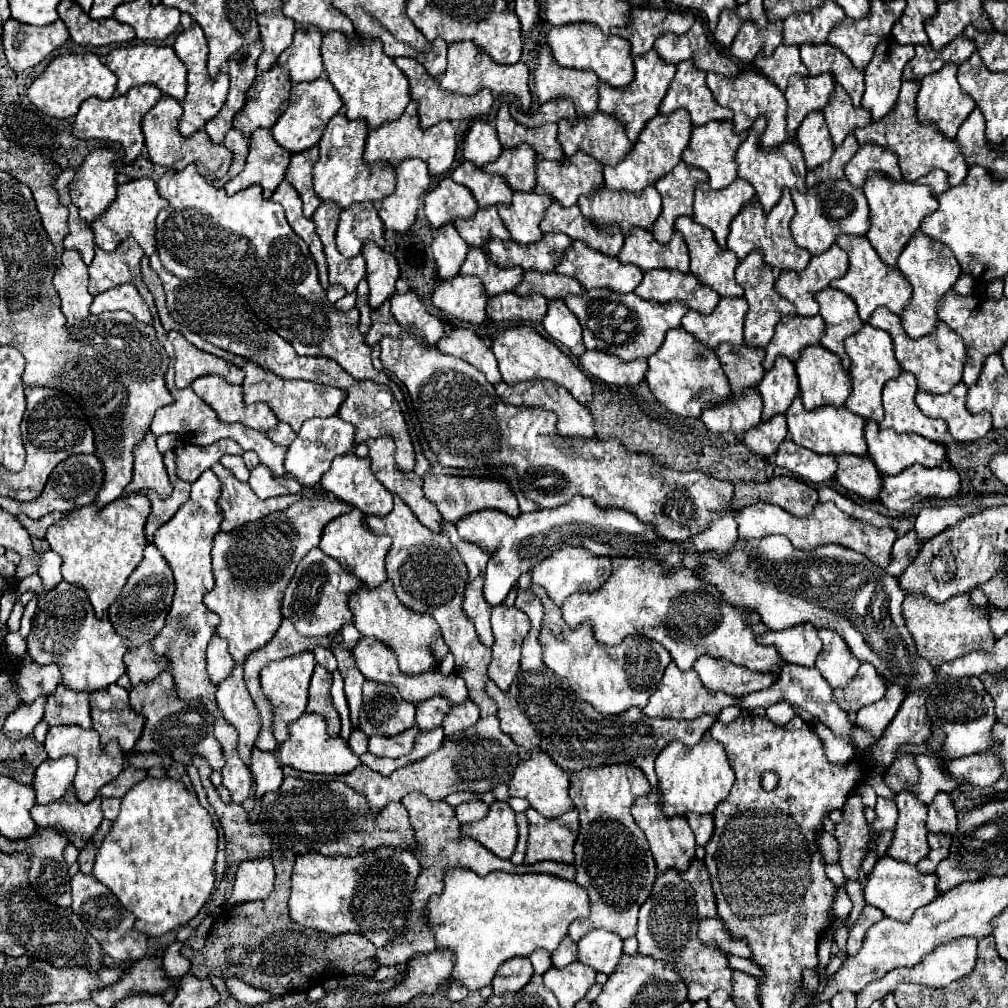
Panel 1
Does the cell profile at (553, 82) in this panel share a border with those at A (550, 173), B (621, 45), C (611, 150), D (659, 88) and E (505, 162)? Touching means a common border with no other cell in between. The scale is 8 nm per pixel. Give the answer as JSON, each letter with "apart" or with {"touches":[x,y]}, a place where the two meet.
{"A":"apart","B":{"touches":[569,67]},"C":{"touches":[587,115]},"D":{"touches":[598,93]},"E":"apart"}

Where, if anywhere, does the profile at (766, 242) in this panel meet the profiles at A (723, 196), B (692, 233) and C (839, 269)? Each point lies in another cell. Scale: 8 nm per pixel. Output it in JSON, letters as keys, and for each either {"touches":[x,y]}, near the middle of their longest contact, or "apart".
{"A":{"touches":[734,217]},"B":{"touches":[733,252]},"C":{"touches":[795,269]}}

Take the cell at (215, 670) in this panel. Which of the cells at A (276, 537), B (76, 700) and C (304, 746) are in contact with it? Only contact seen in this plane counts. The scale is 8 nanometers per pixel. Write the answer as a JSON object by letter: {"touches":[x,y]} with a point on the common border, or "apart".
{"A":{"touches":[228,647]},"B":"apart","C":"apart"}

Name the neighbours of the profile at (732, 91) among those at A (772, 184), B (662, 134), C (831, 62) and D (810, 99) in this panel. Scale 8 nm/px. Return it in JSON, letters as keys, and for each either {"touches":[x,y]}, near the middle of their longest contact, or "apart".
{"A":{"touches":[763,132]},"B":"apart","C":"apart","D":{"touches":[785,115]}}

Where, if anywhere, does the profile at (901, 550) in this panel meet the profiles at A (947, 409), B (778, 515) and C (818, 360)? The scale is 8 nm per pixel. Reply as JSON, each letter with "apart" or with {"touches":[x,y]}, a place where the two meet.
{"A":"apart","B":{"touches":[891,552]},"C":"apart"}

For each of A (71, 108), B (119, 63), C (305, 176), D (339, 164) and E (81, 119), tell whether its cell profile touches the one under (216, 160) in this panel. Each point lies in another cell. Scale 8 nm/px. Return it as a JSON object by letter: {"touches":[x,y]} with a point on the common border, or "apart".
{"A":"apart","B":{"touches":[171,96]},"C":"apart","D":"apart","E":{"touches":[141,122]}}

